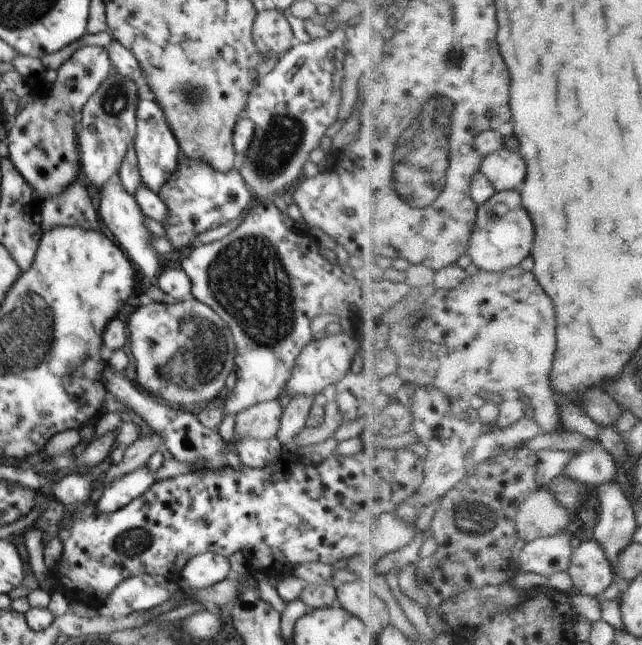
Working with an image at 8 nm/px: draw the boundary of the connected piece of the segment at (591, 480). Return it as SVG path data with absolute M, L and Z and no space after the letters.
M599 440L595 441L599 443L596 443L594 448L576 450L576 458L566 468L566 474L586 485L599 488L604 484L617 482L618 466L616 466L616 459L606 450L606 447Z

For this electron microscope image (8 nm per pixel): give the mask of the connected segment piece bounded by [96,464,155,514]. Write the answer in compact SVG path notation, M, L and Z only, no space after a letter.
M146 464L138 470L132 470L132 472L128 472L120 478L112 480L102 490L102 496L96 503L96 512L98 514L108 514L108 512L124 508L131 500L146 492L154 481Z

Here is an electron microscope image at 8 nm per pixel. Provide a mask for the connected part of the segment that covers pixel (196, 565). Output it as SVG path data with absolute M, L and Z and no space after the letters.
M213 552L191 557L181 570L182 578L191 589L210 588L230 574L232 571L228 559Z

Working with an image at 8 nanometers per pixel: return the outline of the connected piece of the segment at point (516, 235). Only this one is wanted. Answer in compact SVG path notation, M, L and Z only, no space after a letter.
M516 190L502 191L480 207L479 219L472 235L469 253L477 269L504 272L524 264L536 244L536 224L522 204L522 194Z

